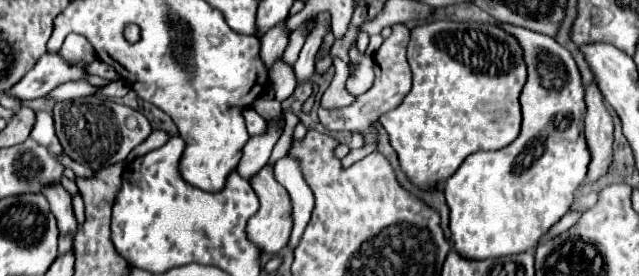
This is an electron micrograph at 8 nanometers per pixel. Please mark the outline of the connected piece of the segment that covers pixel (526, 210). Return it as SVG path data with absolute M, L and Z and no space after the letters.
M508 23L500 27L520 41L524 49L524 61L528 65L528 81L520 95L522 127L514 143L498 151L472 153L444 183L444 195L450 207L450 229L454 249L468 259L516 255L534 249L538 241L548 233L548 229L564 213L568 213L580 183L586 179L590 163L590 153L584 139L584 85L570 51L558 45L548 35L526 31L524 27L514 27Z

